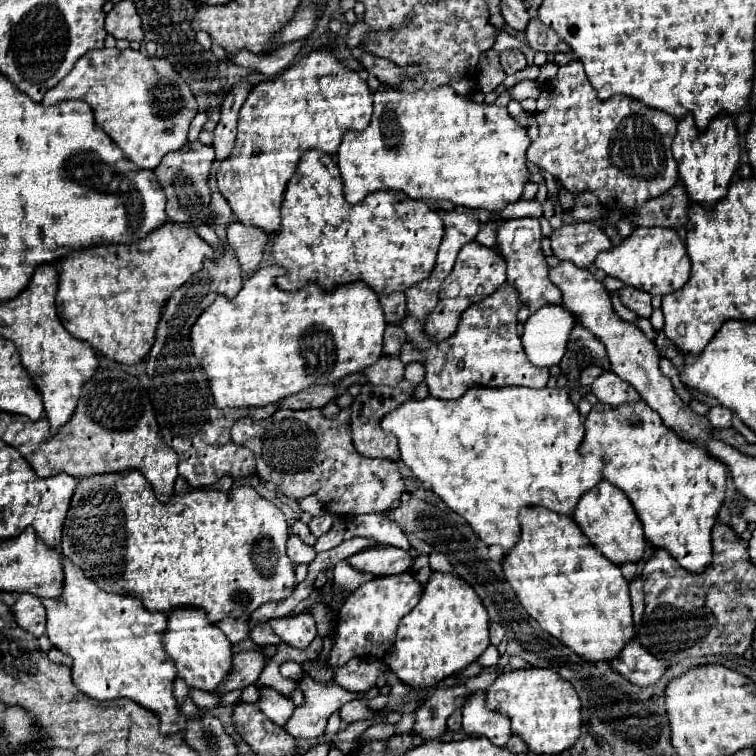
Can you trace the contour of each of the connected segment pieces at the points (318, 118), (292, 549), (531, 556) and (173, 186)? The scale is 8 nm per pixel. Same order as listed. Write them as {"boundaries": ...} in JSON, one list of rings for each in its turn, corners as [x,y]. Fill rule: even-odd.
{"boundaries":[[[[330,48],[312,50],[298,64],[278,74],[278,78],[256,84],[250,96],[246,98],[244,106],[240,108],[238,138],[234,152],[228,160],[222,162],[222,168],[216,174],[218,190],[228,200],[238,222],[258,226],[264,232],[274,234],[280,228],[280,204],[284,188],[296,170],[302,152],[316,148],[326,154],[334,154],[340,146],[342,134],[350,128],[364,130],[370,122],[370,116],[372,116],[372,92],[368,84],[360,78],[356,70],[350,70],[344,64],[340,64]]],[[[296,534],[290,536],[288,546],[286,546],[286,554],[288,554],[288,558],[294,564],[310,564],[314,560],[314,556],[316,556],[314,548],[308,546],[308,544],[304,544]]],[[[526,506],[520,510],[520,542],[504,556],[502,568],[506,580],[510,582],[516,598],[524,606],[524,610],[554,638],[562,644],[570,646],[576,654],[584,656],[590,662],[612,660],[618,656],[622,646],[634,636],[632,624],[632,608],[628,594],[628,580],[622,576],[620,568],[614,566],[602,552],[590,546],[586,534],[582,534],[580,526],[572,516],[554,514],[552,510]]],[[[196,140],[196,142],[186,142],[182,150],[166,154],[160,166],[154,168],[154,174],[166,192],[166,198],[168,198],[166,214],[172,222],[204,224],[206,218],[210,216],[210,190],[206,186],[206,178],[208,178],[212,160],[214,160],[214,148]]]]}

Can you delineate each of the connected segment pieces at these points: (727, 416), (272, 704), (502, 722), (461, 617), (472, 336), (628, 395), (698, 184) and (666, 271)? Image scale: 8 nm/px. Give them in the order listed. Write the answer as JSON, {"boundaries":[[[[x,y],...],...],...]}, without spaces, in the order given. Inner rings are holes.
{"boundaries":[[[[712,406],[706,414],[706,418],[710,420],[712,426],[716,428],[730,428],[732,426],[732,412],[728,408],[722,406]]],[[[262,686],[260,690],[260,700],[258,700],[258,708],[276,724],[284,726],[288,722],[288,718],[294,714],[294,702],[290,698],[286,698],[284,694],[280,694],[278,690],[270,688],[270,686]]],[[[482,690],[468,696],[462,708],[462,716],[462,730],[470,736],[486,736],[496,746],[506,746],[506,742],[512,738],[510,718],[488,710]]],[[[432,572],[430,580],[424,584],[424,590],[420,594],[418,604],[400,620],[398,634],[394,646],[386,654],[388,666],[396,672],[396,676],[412,686],[412,688],[430,688],[436,686],[440,680],[462,672],[470,662],[478,660],[478,656],[488,648],[488,614],[486,608],[482,606],[482,600],[478,594],[474,594],[474,588],[468,582],[462,582],[454,574],[442,574],[442,572]]],[[[440,210],[438,214],[444,222],[444,240],[442,240],[438,256],[436,256],[436,266],[426,280],[404,290],[406,318],[400,322],[400,328],[406,332],[408,342],[414,344],[426,356],[424,382],[428,384],[430,394],[436,398],[454,400],[454,398],[460,398],[474,384],[544,388],[550,378],[550,372],[548,372],[548,368],[532,366],[524,354],[524,348],[522,348],[522,342],[520,342],[520,336],[516,330],[516,314],[522,304],[518,302],[518,294],[514,294],[514,288],[508,282],[504,282],[494,294],[490,294],[482,302],[468,306],[462,312],[460,320],[458,320],[458,330],[452,334],[452,338],[446,338],[444,342],[434,342],[426,334],[426,330],[424,330],[426,316],[440,302],[442,280],[450,274],[458,250],[464,244],[472,242],[480,230],[480,222],[472,214],[456,212],[456,210]]],[[[602,372],[594,382],[592,382],[592,392],[596,398],[604,404],[610,406],[620,406],[638,400],[638,392],[624,380],[620,380],[614,372]]],[[[688,114],[678,122],[678,132],[672,144],[672,154],[678,162],[680,180],[686,186],[686,192],[692,202],[700,202],[706,206],[716,204],[726,196],[730,178],[740,162],[740,136],[736,122],[730,114],[718,114],[706,130],[698,130],[694,118]]],[[[638,226],[632,230],[628,238],[602,254],[594,262],[598,270],[606,272],[612,278],[620,278],[624,284],[634,286],[638,290],[664,296],[682,288],[690,278],[690,258],[686,254],[686,246],[676,234],[674,228],[660,228],[660,226]]]]}

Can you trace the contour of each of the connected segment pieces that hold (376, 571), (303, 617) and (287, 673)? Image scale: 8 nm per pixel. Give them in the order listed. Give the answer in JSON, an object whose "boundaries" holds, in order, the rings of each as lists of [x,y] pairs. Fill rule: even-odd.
{"boundaries":[[[[378,544],[362,552],[356,552],[354,556],[348,558],[348,562],[352,568],[366,574],[374,574],[374,576],[400,574],[400,572],[410,570],[412,566],[412,558],[408,552],[396,546],[388,546],[388,544]]],[[[304,610],[298,614],[288,614],[282,618],[272,618],[270,626],[280,636],[280,640],[284,640],[290,646],[300,648],[300,650],[304,650],[316,638],[314,616],[310,610]]],[[[287,661],[280,666],[282,676],[290,678],[290,680],[298,680],[302,676],[302,666],[294,661]]]]}

